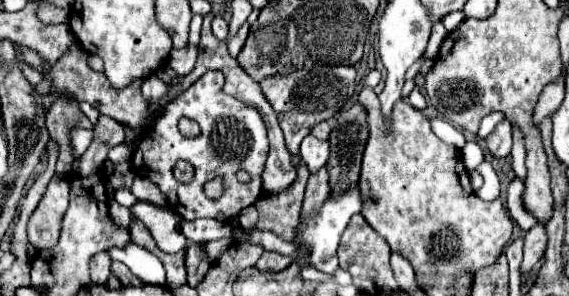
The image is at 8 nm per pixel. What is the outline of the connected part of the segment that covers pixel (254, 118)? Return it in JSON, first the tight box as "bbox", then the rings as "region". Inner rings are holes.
{"bbox":[133,70,269,222],"region":[[[213,70],[203,74],[193,86],[189,86],[163,110],[163,114],[153,124],[153,130],[149,130],[141,140],[141,146],[137,146],[133,154],[133,166],[139,176],[145,176],[159,186],[159,190],[167,196],[169,206],[185,220],[215,218],[219,222],[229,222],[237,218],[243,208],[253,206],[261,196],[261,172],[265,168],[267,154],[269,142],[261,114],[237,98],[227,96],[223,92],[223,74]],[[181,116],[195,120],[201,126],[201,134],[195,138],[185,138],[177,128]],[[179,160],[189,162],[195,170],[193,180],[187,184],[175,180],[173,176],[173,168]],[[237,168],[247,170],[253,180],[249,184],[237,182]],[[219,176],[223,178],[223,194],[221,198],[211,200],[205,196],[203,186]]]}

